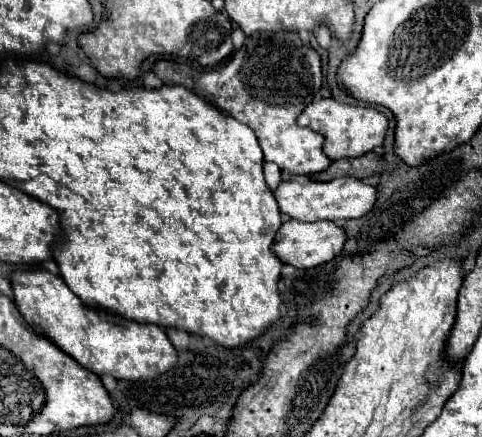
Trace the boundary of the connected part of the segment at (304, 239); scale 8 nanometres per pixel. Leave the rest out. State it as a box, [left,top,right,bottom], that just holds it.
[271,220,347,268]

